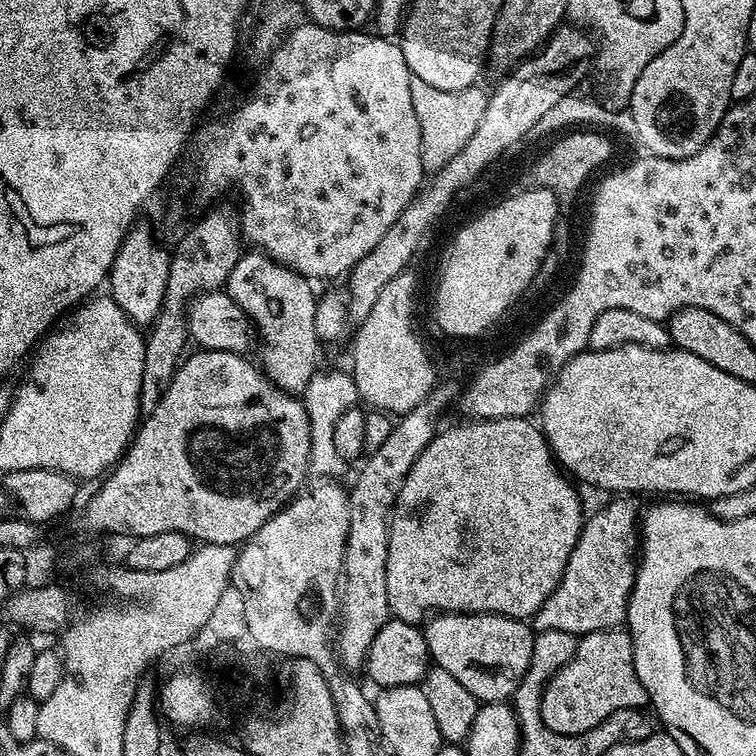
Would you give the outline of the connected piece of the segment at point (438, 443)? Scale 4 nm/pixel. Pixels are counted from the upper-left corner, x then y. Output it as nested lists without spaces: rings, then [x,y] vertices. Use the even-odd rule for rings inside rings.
[[[519,416],[497,420],[473,419],[464,423],[468,424],[456,424],[445,432],[444,429],[437,431],[436,437],[428,443],[426,450],[422,450],[422,454],[408,472],[390,513],[386,558],[388,610],[395,619],[407,624],[423,625],[429,614],[487,614],[517,618],[535,616],[538,609],[548,601],[552,591],[560,584],[568,559],[571,558],[574,546],[586,523],[586,511],[584,512],[583,506],[580,505],[580,496],[576,493],[577,485],[568,484],[569,477],[554,459],[552,450],[544,439],[543,431],[531,419]]]

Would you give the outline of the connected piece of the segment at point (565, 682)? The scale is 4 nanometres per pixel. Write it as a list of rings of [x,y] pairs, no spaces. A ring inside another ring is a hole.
[[[607,628],[579,637],[574,658],[566,662],[549,680],[540,699],[543,727],[563,736],[577,736],[597,728],[614,710],[644,708],[649,696],[634,670],[632,637],[620,628]]]

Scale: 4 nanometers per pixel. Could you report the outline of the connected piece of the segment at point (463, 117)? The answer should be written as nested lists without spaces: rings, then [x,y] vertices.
[[[414,78],[411,82],[411,97],[419,129],[422,130],[423,168],[425,173],[435,174],[444,169],[474,136],[486,112],[489,93],[476,84],[458,92],[438,90],[428,82]]]

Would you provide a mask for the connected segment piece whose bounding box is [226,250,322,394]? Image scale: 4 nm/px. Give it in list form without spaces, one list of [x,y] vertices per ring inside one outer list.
[[[259,250],[248,251],[234,266],[226,291],[242,310],[246,310],[248,317],[255,320],[259,335],[268,343],[268,348],[260,352],[259,363],[264,375],[284,392],[303,393],[310,378],[318,371],[316,359],[322,348],[322,341],[315,332],[318,296],[312,293],[313,285],[308,277],[299,276],[294,269],[279,264]]]

